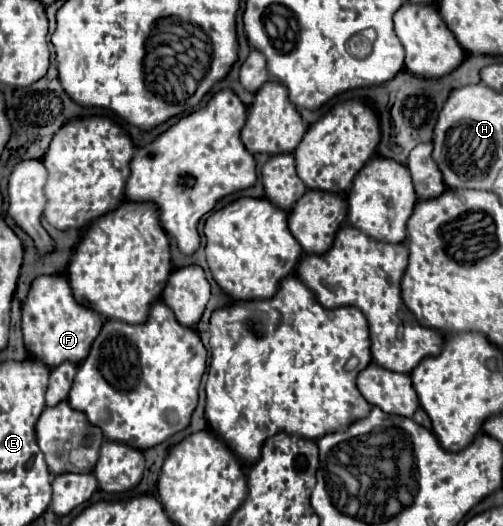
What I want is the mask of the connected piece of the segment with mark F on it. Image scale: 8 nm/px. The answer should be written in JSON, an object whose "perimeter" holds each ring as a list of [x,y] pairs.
{"perimeter":[[[62,275],[34,279],[28,297],[22,303],[22,339],[26,351],[34,359],[44,359],[50,369],[66,361],[80,365],[88,357],[88,351],[102,325],[104,317],[100,313],[86,309],[74,301],[72,289]]]}

